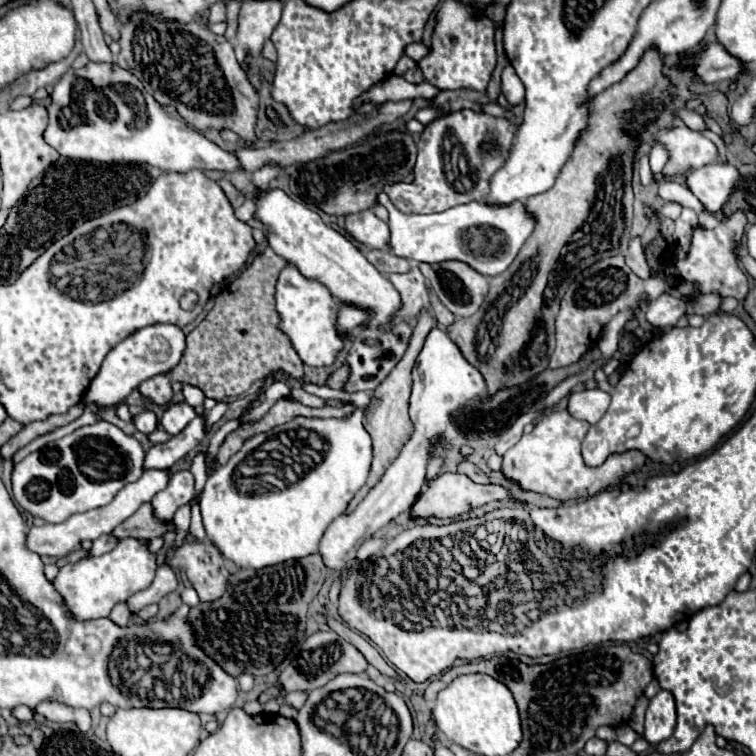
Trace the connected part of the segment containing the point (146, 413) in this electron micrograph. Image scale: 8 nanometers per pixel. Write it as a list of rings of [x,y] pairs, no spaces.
[[[143,410],[141,414],[135,414],[133,416],[133,424],[135,424],[135,428],[139,432],[151,434],[157,428],[157,418],[155,418],[155,414],[151,410]]]

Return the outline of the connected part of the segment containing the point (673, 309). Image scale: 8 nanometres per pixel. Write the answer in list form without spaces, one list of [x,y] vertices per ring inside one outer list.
[[[661,294],[647,306],[647,322],[655,328],[673,328],[677,320],[685,314],[685,306],[685,302]]]

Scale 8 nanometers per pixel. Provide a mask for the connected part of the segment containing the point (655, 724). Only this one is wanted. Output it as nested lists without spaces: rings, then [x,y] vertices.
[[[667,690],[657,692],[651,698],[649,708],[645,712],[643,738],[653,746],[661,744],[663,740],[667,740],[673,734],[675,718],[677,718],[677,712],[675,712],[675,700],[673,700],[671,692],[667,692]]]

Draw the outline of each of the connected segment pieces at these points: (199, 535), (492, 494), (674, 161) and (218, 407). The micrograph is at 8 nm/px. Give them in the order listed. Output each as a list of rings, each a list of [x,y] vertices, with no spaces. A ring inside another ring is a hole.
[[[193,506],[193,510],[191,510],[191,528],[189,528],[189,532],[191,532],[199,542],[205,540],[205,530],[203,530],[203,524],[201,524],[199,506]]]
[[[441,474],[439,478],[435,478],[433,482],[429,482],[425,494],[419,496],[419,500],[413,506],[413,516],[415,518],[427,518],[427,516],[437,516],[437,518],[457,518],[459,514],[483,506],[487,502],[495,502],[495,500],[509,500],[517,506],[523,506],[521,500],[513,498],[511,492],[499,484],[477,484],[473,482],[469,476],[463,474]]]
[[[687,126],[679,128],[661,128],[655,134],[655,142],[663,144],[669,152],[669,160],[663,168],[665,178],[681,176],[689,168],[701,168],[719,160],[717,146],[705,138],[701,132],[695,132]]]
[[[219,402],[210,411],[206,412],[207,432],[209,432],[211,427],[224,415],[227,408],[227,403]]]

